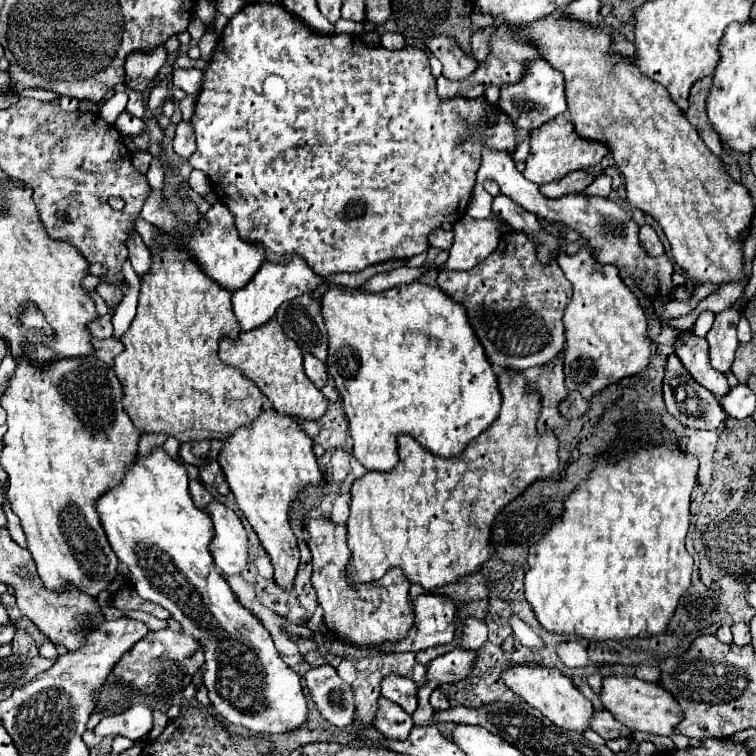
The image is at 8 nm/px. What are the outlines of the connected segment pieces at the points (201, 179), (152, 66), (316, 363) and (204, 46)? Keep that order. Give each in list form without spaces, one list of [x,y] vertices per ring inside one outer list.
[[[194,169],[191,172],[188,179],[188,184],[195,192],[201,196],[205,196],[207,193],[213,190],[209,178],[204,172],[201,172],[201,170]]]
[[[163,44],[159,48],[151,48],[151,52],[131,52],[125,60],[125,86],[137,92],[145,92],[153,78],[157,76],[159,68],[165,64],[167,50]]]
[[[305,354],[305,374],[307,374],[307,378],[311,378],[311,382],[317,388],[323,388],[329,380],[325,364],[321,360],[317,360],[315,356],[311,356],[311,354]]]
[[[206,32],[198,43],[201,52],[201,59],[206,62],[211,60],[212,55],[217,45],[218,36],[216,34]]]

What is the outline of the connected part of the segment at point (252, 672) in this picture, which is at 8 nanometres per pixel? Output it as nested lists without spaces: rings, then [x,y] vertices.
[[[153,446],[147,456],[137,456],[133,466],[125,470],[123,480],[95,502],[101,526],[117,558],[129,566],[137,594],[143,600],[169,610],[169,614],[181,624],[181,630],[205,646],[205,664],[201,668],[203,684],[209,690],[209,700],[217,714],[253,734],[289,732],[307,720],[307,702],[301,678],[281,660],[269,630],[263,628],[251,610],[237,602],[229,584],[213,566],[213,558],[207,548],[213,538],[213,524],[209,514],[193,504],[187,482],[189,478],[183,464],[173,460],[161,446]]]

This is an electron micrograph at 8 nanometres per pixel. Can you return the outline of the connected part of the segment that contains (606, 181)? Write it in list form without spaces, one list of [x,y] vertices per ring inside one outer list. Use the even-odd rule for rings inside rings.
[[[599,174],[595,178],[595,182],[585,190],[587,196],[601,196],[601,198],[607,198],[611,194],[611,176],[607,174]]]

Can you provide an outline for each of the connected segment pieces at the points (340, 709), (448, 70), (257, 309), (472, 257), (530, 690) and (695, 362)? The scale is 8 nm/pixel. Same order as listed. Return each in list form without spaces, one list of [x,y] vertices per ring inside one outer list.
[[[323,664],[305,674],[305,684],[319,714],[333,726],[345,728],[355,720],[351,686],[339,678],[333,666]]]
[[[429,36],[425,40],[425,46],[431,50],[433,56],[441,60],[443,76],[447,76],[449,80],[463,80],[477,66],[477,60],[463,52],[463,48],[459,48],[459,44],[451,40],[451,36]]]
[[[283,256],[283,260],[279,264],[271,264],[269,260],[265,260],[261,264],[259,272],[251,278],[251,282],[247,286],[243,286],[241,290],[233,292],[233,312],[243,330],[253,330],[253,328],[259,328],[265,322],[269,322],[275,316],[275,310],[283,302],[297,298],[305,292],[313,292],[323,282],[325,280],[321,276],[317,276],[307,266],[307,262],[303,262],[301,256]]]
[[[465,214],[453,230],[455,244],[449,250],[445,270],[471,270],[497,248],[497,242],[503,234],[503,220],[475,220]]]
[[[515,664],[507,666],[501,674],[501,680],[505,680],[505,686],[513,690],[517,696],[521,696],[527,704],[541,710],[545,718],[549,718],[555,726],[575,732],[585,732],[589,720],[593,718],[593,704],[587,700],[575,684],[559,670],[543,666],[543,664]]]
[[[687,334],[685,336],[685,344],[675,352],[679,356],[679,360],[683,362],[683,366],[687,368],[687,372],[707,390],[711,390],[717,398],[723,396],[729,390],[727,378],[725,374],[717,372],[715,368],[711,368],[709,364],[709,352],[707,352],[707,340],[699,338],[695,334]]]

